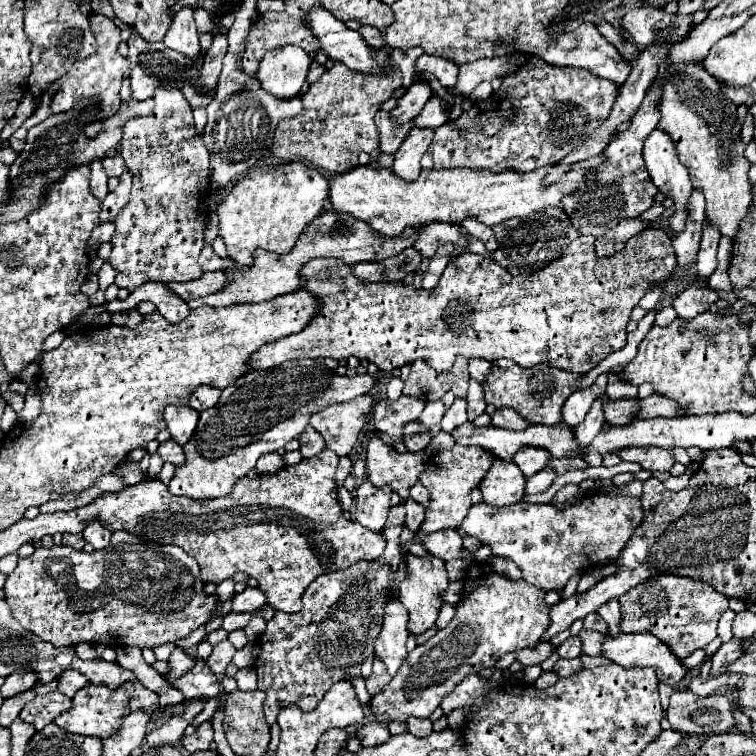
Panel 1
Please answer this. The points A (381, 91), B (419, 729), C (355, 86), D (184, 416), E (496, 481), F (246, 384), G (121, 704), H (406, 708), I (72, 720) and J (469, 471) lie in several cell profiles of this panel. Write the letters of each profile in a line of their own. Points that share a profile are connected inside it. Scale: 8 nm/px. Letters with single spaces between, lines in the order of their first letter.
A C
B
D
E
F
G I
H
J

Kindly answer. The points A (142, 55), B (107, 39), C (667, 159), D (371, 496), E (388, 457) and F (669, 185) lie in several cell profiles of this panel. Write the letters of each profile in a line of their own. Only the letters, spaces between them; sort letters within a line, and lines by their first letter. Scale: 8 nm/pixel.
A
B
C F
D
E

